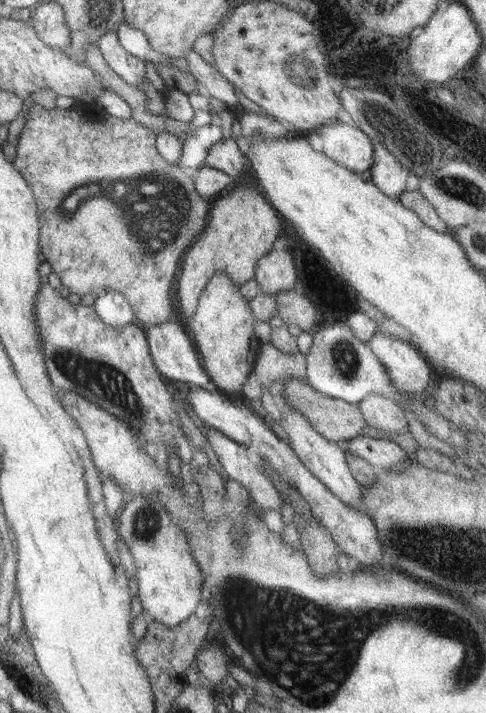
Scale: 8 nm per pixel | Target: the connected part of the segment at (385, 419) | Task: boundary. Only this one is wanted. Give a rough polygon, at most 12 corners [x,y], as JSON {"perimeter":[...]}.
{"perimeter":[[368,395],[357,403],[372,428],[391,438],[408,430],[396,402]]}

